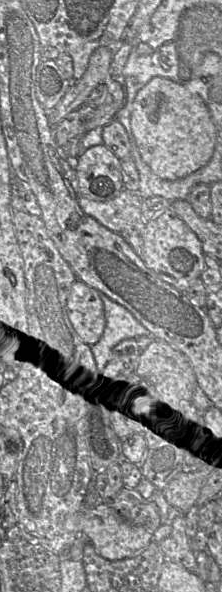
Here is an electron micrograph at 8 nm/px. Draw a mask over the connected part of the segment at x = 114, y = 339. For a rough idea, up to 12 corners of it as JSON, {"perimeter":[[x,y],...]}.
{"perimeter":[[100,293],[105,329],[90,347],[102,369],[124,339],[149,335],[124,306]]}

